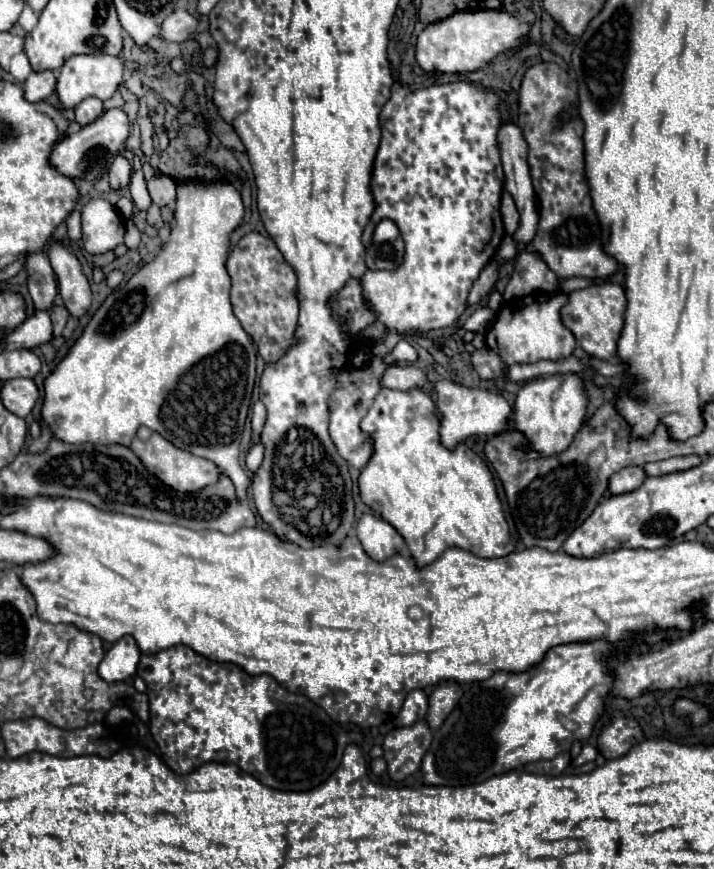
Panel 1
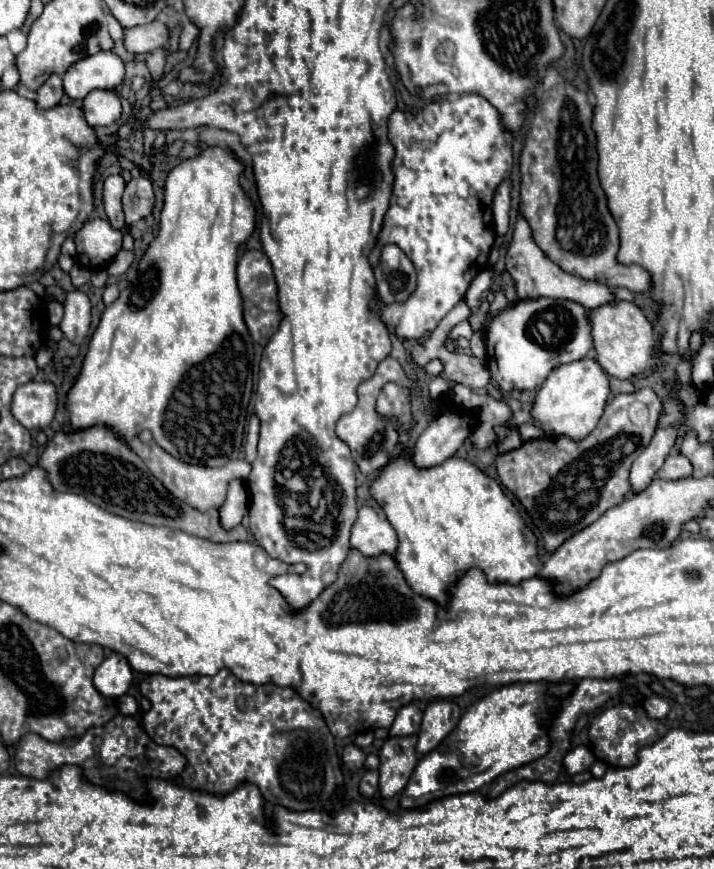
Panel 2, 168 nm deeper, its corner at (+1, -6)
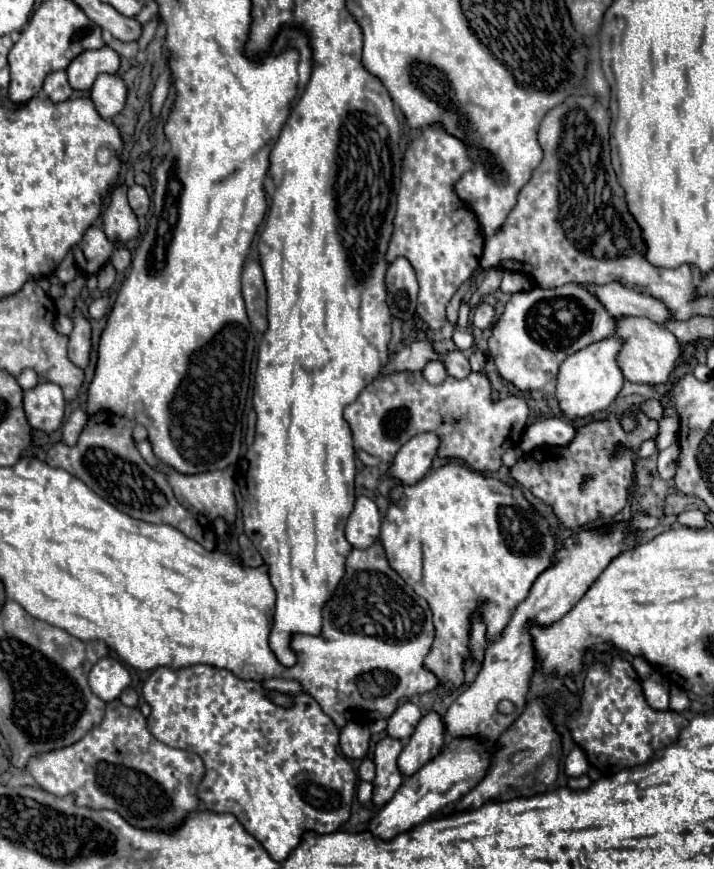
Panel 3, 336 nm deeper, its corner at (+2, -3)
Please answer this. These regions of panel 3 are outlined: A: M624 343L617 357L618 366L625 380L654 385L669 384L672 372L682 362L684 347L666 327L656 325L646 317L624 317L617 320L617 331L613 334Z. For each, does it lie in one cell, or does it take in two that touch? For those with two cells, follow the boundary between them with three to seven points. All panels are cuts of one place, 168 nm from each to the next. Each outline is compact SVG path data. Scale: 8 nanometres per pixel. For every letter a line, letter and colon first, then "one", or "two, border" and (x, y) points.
A: one

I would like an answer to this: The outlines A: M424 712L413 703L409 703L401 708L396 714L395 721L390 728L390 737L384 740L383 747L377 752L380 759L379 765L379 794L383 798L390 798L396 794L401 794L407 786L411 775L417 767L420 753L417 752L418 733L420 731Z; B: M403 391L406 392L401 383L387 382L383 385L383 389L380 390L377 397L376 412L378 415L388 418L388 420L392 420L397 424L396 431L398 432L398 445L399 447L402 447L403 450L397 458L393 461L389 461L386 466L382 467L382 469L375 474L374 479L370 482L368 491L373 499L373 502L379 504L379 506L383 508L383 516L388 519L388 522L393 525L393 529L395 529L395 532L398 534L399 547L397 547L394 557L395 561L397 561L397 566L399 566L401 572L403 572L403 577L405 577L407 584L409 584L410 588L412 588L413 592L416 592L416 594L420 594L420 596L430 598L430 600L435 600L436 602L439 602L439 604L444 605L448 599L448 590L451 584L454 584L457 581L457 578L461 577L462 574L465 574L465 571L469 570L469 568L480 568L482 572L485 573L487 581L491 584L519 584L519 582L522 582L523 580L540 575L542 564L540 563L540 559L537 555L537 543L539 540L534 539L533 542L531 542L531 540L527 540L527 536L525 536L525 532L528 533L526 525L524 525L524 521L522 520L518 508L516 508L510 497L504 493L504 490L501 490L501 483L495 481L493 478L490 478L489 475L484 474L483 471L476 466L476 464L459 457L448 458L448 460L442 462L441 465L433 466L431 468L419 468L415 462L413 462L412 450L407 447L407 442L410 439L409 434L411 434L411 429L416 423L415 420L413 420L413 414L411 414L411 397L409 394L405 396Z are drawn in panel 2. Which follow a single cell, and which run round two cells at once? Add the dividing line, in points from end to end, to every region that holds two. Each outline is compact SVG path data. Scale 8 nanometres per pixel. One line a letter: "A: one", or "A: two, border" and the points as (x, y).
A: two, border (417, 734), (394, 735), (390, 737)
B: one

